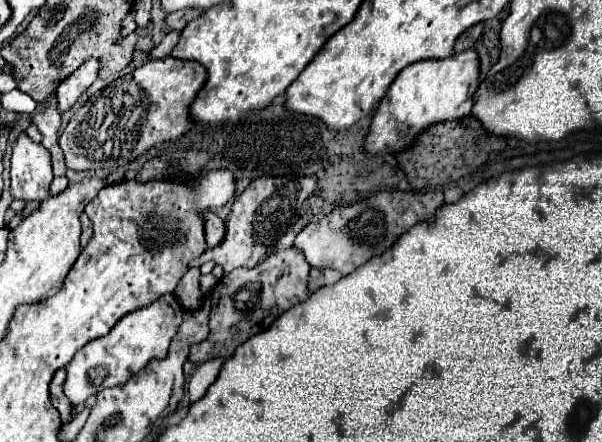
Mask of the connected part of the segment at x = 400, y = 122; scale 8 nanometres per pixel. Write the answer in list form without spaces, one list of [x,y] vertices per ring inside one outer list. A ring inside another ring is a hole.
[[[474,48],[444,60],[422,60],[404,68],[372,116],[364,140],[364,152],[372,156],[394,156],[412,146],[414,138],[426,126],[422,120],[456,120],[470,114],[472,96],[480,84],[478,54]]]

